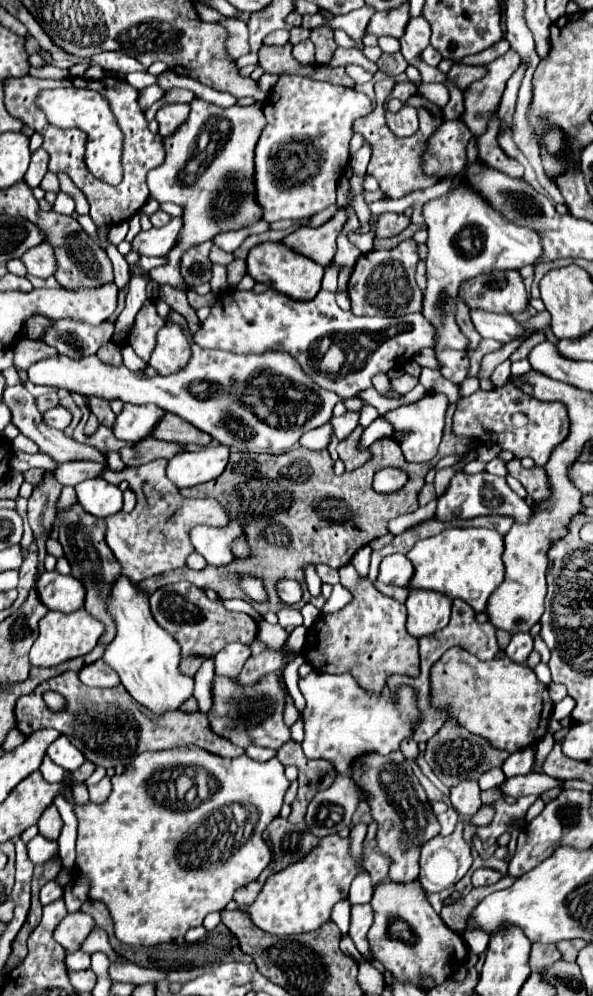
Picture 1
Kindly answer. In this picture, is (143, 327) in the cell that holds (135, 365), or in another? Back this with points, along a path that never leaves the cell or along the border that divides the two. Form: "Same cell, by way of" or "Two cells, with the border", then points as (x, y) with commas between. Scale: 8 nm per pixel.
Two cells, with the border (128, 344), (134, 349), (134, 352), (137, 353), (137, 355), (141, 357), (143, 361), (148, 362)

